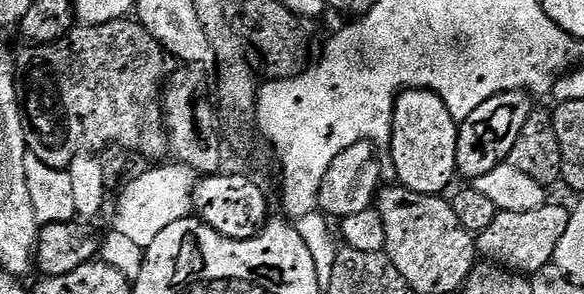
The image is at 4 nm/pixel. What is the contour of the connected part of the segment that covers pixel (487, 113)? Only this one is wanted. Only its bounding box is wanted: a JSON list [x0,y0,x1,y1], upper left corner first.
[455,90,532,182]

